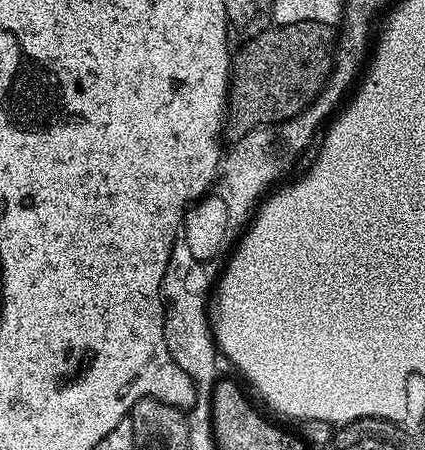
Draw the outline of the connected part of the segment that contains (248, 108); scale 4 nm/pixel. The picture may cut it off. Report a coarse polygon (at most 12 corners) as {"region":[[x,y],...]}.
{"region":[[325,23],[268,25],[231,59],[222,137],[282,124],[331,77]]}

